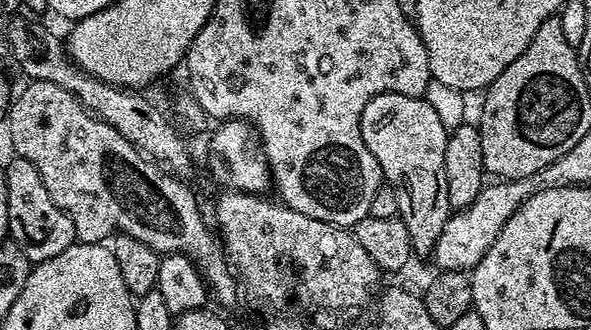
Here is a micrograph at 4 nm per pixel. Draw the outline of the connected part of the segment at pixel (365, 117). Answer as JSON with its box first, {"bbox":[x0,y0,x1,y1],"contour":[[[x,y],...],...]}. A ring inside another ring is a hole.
{"bbox":[361,94,453,259],"contour":[[[378,94],[365,104],[365,112],[361,112],[361,140],[365,140],[365,148],[373,152],[384,183],[397,192],[397,217],[409,228],[411,253],[416,259],[430,259],[434,255],[437,240],[453,213],[445,184],[448,133],[426,97]]]}

